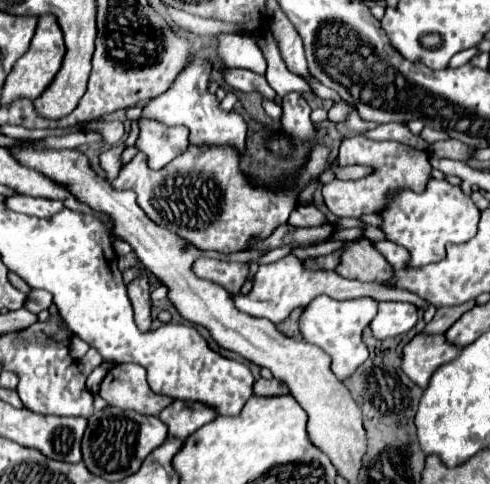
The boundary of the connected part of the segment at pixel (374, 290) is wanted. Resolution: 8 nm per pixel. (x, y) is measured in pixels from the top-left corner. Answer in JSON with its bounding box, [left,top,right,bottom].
[232,254,428,324]

